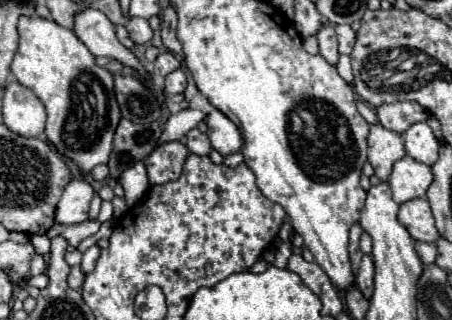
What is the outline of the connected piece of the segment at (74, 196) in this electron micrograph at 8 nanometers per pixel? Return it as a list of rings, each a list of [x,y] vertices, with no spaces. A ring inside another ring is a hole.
[[[84,178],[70,180],[56,206],[56,222],[64,226],[84,222],[88,218],[92,196],[94,196],[94,190],[88,184],[88,180]]]

